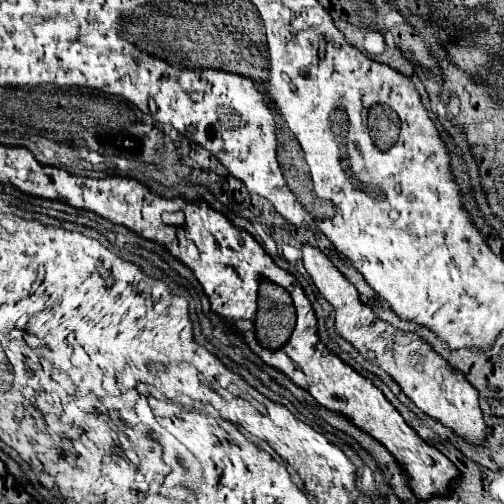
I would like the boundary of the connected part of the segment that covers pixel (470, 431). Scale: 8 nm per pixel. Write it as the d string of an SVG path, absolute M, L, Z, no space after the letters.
M304 245L302 247L302 263L312 277L312 283L320 291L320 295L334 307L336 319L334 327L336 333L346 339L358 353L376 363L380 369L384 369L402 389L402 393L428 417L434 421L442 423L444 427L452 429L458 437L464 441L482 447L484 437L486 437L486 423L482 419L482 411L478 407L478 391L464 379L462 373L454 371L444 363L440 355L432 351L428 343L424 343L418 335L414 333L404 333L394 329L392 325L380 321L370 307L366 307L360 297L356 287L328 261L328 257L314 249Z

